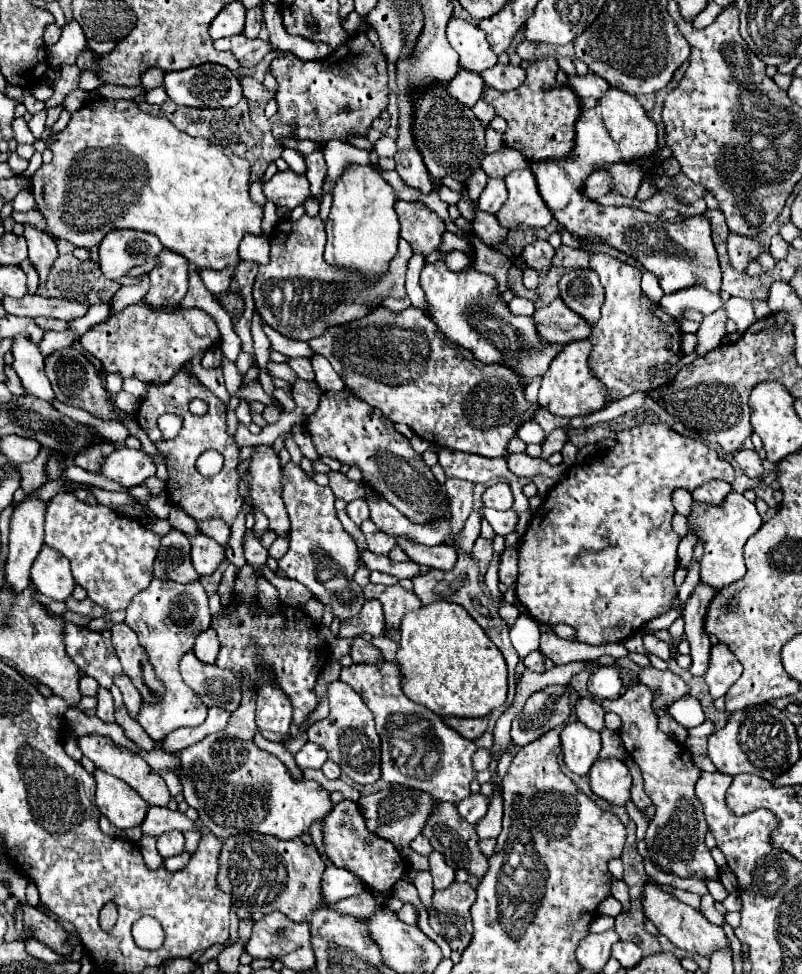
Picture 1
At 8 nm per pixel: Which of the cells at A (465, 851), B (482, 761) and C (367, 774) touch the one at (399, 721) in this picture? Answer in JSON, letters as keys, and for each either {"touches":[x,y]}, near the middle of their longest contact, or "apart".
{"A":{"touches":[446,801]},"B":{"touches":[472,761]},"C":{"touches":[373,719]}}

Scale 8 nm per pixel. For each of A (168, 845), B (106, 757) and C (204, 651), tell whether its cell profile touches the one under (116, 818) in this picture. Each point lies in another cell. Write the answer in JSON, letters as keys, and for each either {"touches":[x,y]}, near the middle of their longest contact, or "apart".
{"A":"apart","B":{"touches":[125,783]},"C":"apart"}

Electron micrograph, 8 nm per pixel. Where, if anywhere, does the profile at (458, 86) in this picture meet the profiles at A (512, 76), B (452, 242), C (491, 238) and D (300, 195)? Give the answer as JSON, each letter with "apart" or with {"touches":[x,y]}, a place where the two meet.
{"A":{"touches":[484,80]},"B":"apart","C":"apart","D":"apart"}

